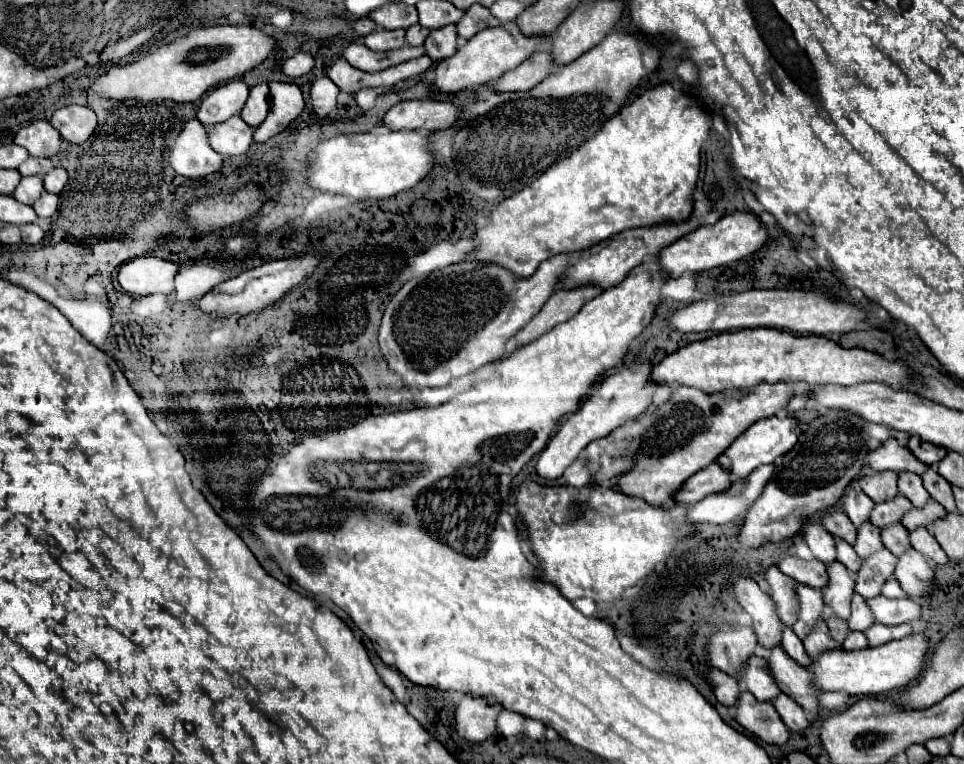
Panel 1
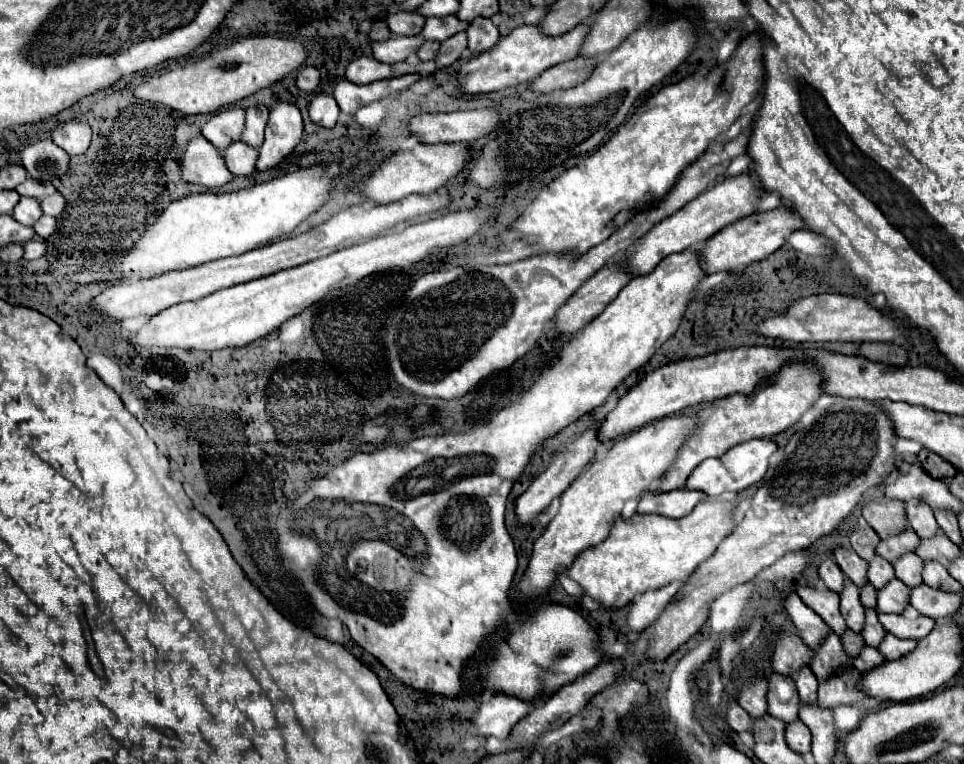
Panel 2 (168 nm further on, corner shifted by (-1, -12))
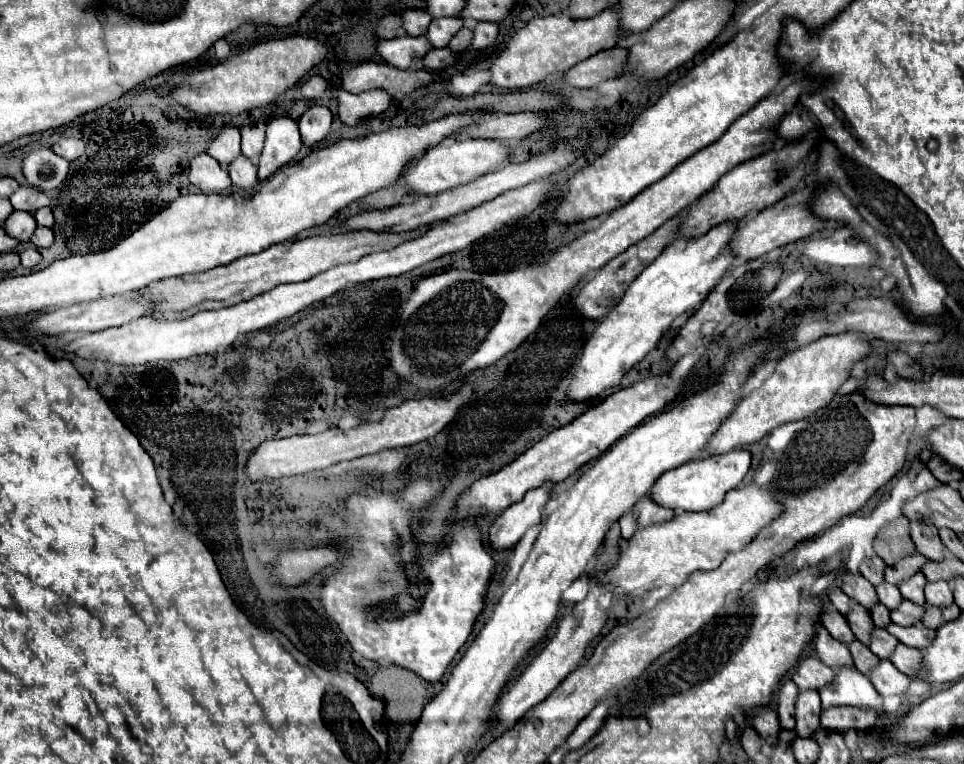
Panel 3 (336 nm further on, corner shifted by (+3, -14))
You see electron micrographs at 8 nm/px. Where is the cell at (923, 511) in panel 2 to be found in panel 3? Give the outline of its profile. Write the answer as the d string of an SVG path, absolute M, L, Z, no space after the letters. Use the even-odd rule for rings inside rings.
M911 522L911 540L917 548L917 552L921 552L925 558L929 560L943 560L945 550L943 550L943 542L939 540L937 528L933 524L921 524Z

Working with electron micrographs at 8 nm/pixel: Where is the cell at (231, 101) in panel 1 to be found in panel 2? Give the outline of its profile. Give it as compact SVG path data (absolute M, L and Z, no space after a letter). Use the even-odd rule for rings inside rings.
M239 106L223 108L203 126L203 136L215 148L227 148L229 144L241 140L245 128L245 110Z

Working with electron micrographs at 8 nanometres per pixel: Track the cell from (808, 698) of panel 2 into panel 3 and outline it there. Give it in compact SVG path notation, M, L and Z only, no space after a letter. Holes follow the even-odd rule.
M801 690L795 704L795 732L797 736L813 736L813 732L819 726L819 712L821 712L821 700L815 690Z

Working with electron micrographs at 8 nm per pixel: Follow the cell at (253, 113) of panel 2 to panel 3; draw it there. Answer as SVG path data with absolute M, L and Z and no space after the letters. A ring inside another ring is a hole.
M257 120L257 122L251 122L251 124L245 124L241 128L241 146L243 146L243 154L257 164L257 158L263 150L263 140L265 140L265 122L263 120Z

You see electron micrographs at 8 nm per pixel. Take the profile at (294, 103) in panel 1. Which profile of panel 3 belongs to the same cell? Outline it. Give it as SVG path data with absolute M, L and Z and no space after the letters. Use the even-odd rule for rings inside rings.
M275 116L267 122L265 146L259 158L259 180L269 178L281 166L291 162L301 148L297 122L289 116Z

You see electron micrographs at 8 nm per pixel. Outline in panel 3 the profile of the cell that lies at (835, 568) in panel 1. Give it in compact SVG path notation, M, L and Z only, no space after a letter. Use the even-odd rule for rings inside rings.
M853 602L853 608L849 610L849 616L845 616L845 618L847 618L847 624L853 630L855 638L863 644L869 644L869 634L873 628L873 620L869 616L869 610L865 606Z

